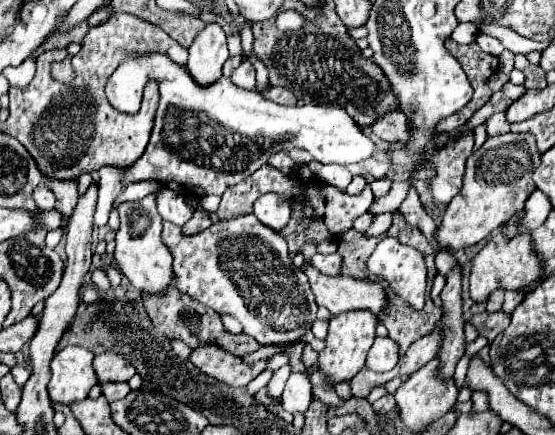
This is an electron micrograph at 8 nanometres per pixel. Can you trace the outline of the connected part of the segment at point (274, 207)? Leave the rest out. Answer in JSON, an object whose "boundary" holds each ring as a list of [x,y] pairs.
{"boundary":[[[265,193],[265,195],[261,195],[261,199],[257,199],[257,203],[253,207],[253,215],[263,225],[267,225],[275,231],[281,231],[291,217],[291,203],[289,203],[289,199],[281,199],[281,195]]]}

